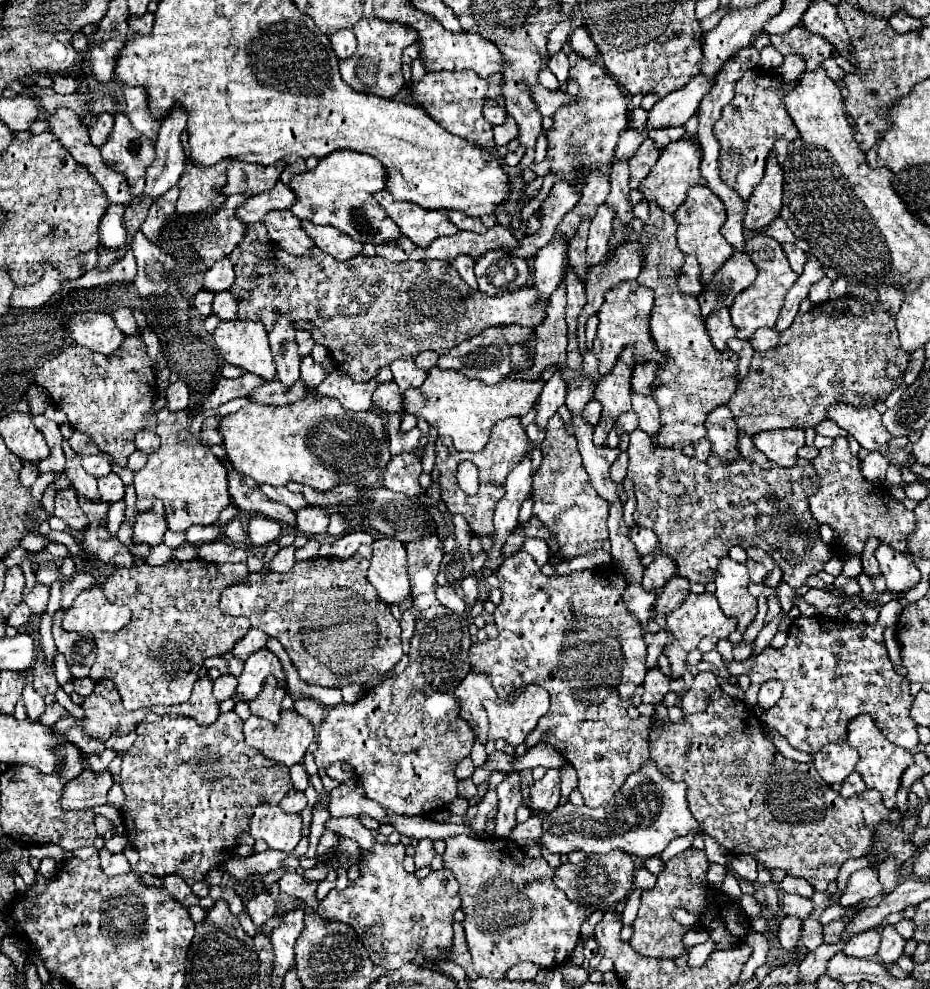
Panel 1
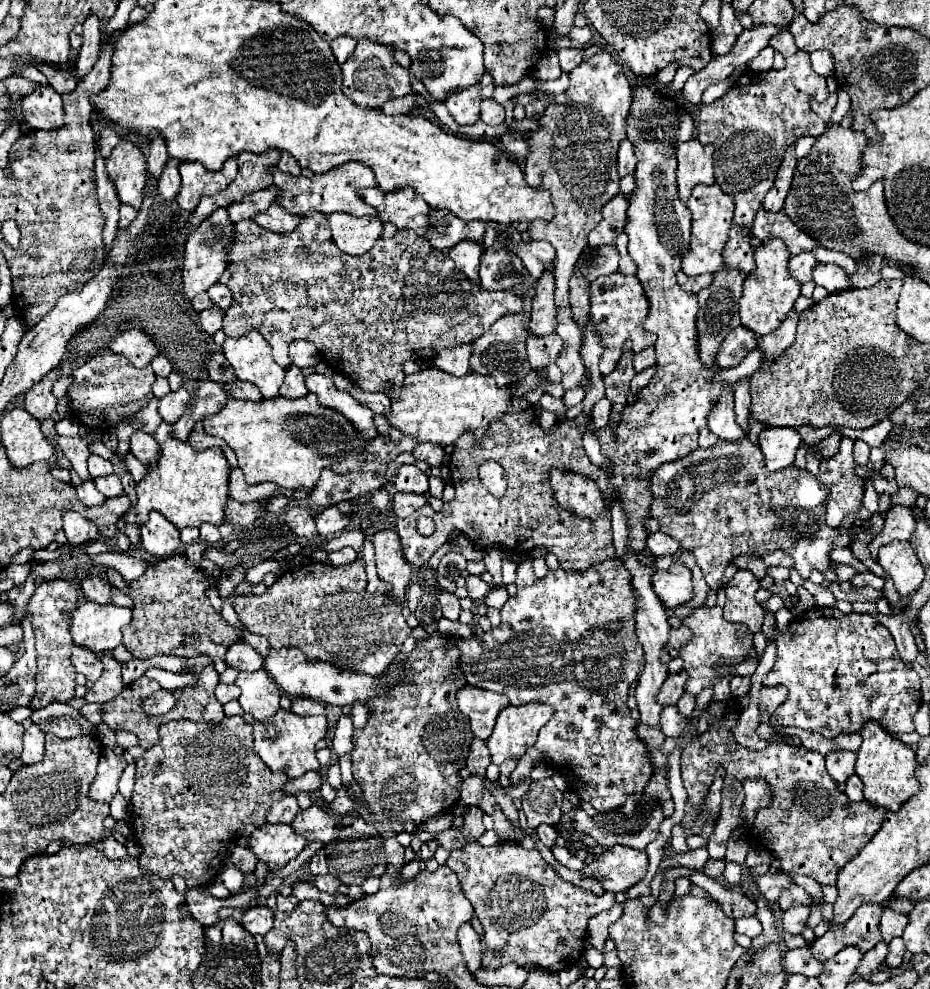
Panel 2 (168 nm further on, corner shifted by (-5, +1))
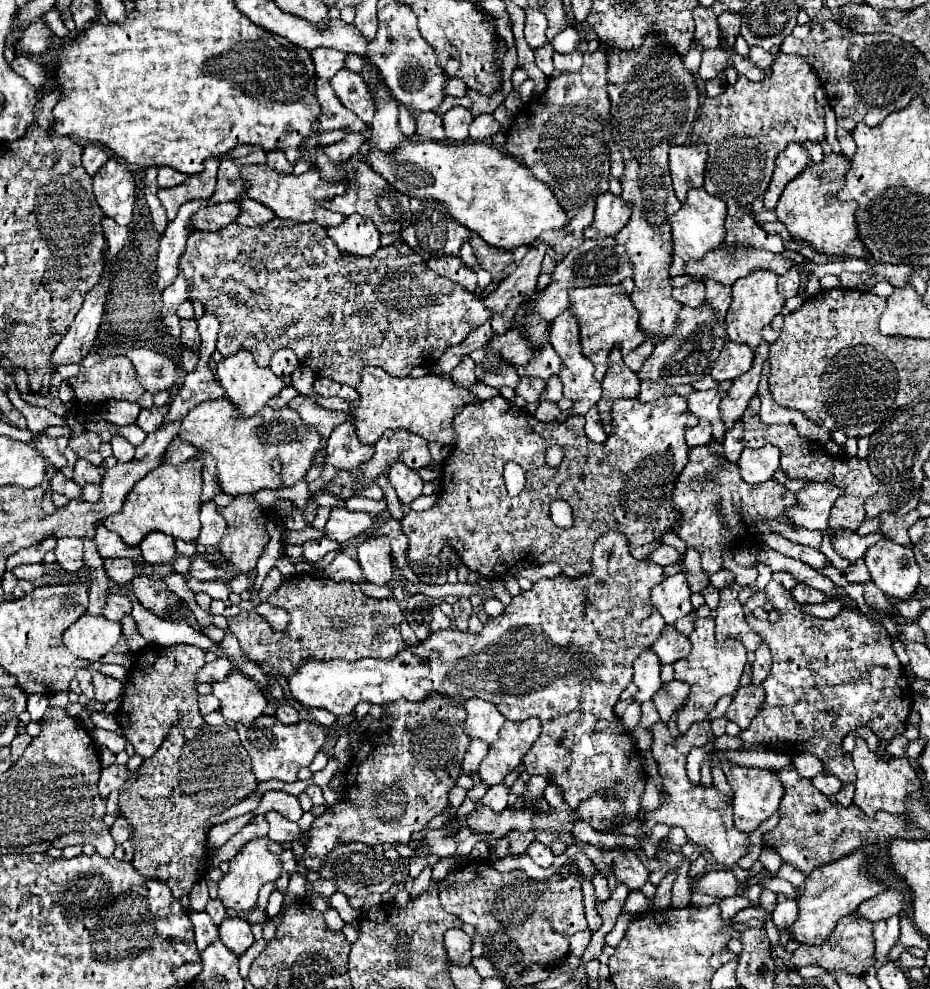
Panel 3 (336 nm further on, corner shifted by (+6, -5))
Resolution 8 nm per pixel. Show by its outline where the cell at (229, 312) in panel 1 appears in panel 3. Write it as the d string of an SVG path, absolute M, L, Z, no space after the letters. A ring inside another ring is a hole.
M180 320L180 328L182 328L182 344L190 350L198 350L200 348L200 334L198 334L196 320Z

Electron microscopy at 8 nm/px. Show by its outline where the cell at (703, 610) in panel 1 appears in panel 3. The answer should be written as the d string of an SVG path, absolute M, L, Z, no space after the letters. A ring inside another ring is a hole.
M696 618L696 628L688 636L692 642L692 650L684 660L678 660L674 664L676 670L676 680L688 682L690 684L690 696L684 708L678 712L678 730L684 736L688 728L696 722L708 720L708 714L716 706L718 698L722 696L732 696L738 686L740 686L740 676L746 664L746 648L742 646L740 640L726 640L726 642L716 642L714 638L714 618Z

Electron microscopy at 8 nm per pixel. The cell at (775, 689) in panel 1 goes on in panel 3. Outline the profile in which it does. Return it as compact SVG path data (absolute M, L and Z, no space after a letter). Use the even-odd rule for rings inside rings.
M762 686L738 688L732 704L726 710L726 718L730 722L738 724L740 728L746 728L750 724L750 720L756 716L756 710L762 706L762 702L764 702Z

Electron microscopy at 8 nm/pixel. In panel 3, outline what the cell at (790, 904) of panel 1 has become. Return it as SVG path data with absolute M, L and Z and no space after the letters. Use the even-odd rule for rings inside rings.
M764 888L764 890L762 890L762 894L760 894L758 904L760 904L760 906L766 910L766 912L772 912L772 910L776 908L776 894L774 894L772 890Z

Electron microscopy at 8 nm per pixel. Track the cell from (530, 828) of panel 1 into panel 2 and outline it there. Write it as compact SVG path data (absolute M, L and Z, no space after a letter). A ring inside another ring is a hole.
M541 824L541 826L537 828L537 834L539 834L541 842L543 842L547 848L551 848L551 846L555 844L555 826L551 826L551 824Z

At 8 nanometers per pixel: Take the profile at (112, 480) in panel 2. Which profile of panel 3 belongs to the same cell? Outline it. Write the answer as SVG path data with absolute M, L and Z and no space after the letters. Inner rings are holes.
M88 484L82 488L82 496L80 500L86 500L86 502L98 502L100 498L100 484Z

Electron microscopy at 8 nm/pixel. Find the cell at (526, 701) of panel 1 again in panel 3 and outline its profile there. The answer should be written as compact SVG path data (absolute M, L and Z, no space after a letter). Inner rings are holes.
M528 718L524 722L510 722L506 720L500 738L490 744L488 756L478 768L478 776L488 786L502 784L506 774L512 772L526 756L526 752L532 748L536 738L540 736L540 722L536 718Z

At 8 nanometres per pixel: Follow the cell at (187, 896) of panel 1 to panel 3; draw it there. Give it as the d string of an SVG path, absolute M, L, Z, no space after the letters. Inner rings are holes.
M190 910L190 920L194 924L194 940L196 940L198 952L206 950L212 942L218 940L218 928L214 926L214 922L210 920L210 916L206 912Z

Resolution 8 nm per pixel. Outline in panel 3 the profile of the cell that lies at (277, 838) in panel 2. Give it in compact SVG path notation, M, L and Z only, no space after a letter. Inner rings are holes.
M256 838L252 842L248 842L232 860L230 860L230 872L222 876L222 880L218 882L218 898L220 902L234 912L248 912L254 908L256 898L258 898L258 890L266 884L266 882L274 882L280 876L280 860L276 854L272 854L268 850L268 838Z

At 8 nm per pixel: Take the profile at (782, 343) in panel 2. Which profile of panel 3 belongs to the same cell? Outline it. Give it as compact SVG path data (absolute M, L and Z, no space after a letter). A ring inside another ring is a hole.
M762 342L758 346L758 350L756 350L756 358L754 358L752 370L748 370L740 378L736 378L734 384L730 386L730 390L726 392L724 400L720 402L720 414L724 418L726 430L730 430L732 424L736 424L742 418L742 414L744 414L750 398L756 396L756 388L758 388L758 382L760 382L762 364L764 364L766 358L768 358L768 344Z

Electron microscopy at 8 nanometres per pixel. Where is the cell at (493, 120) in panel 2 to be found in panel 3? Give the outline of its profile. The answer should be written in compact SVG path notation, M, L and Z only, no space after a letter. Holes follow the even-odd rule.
M480 114L470 124L470 138L476 142L490 140L498 130L500 130L500 124L494 120L492 114Z

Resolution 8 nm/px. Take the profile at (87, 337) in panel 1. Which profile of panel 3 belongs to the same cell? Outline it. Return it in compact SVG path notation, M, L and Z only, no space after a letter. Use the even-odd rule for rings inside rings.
M146 348L128 350L128 358L132 358L136 366L138 382L144 386L146 392L156 394L160 390L168 390L176 382L176 364L158 352Z

